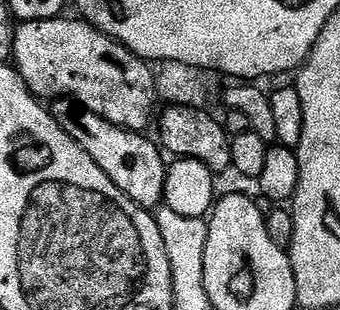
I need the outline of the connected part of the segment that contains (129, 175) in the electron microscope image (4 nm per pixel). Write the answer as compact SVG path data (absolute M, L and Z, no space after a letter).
M56 98L49 109L53 120L57 120L68 136L78 146L85 148L89 156L93 156L97 168L101 168L101 172L105 172L105 176L109 176L109 180L113 180L113 184L117 184L117 188L121 188L129 200L148 208L158 207L163 202L168 163L163 162L164 151L154 141L151 143L143 138L147 136L142 133L109 124L109 120L97 116L97 112L89 112L89 108L71 98Z

